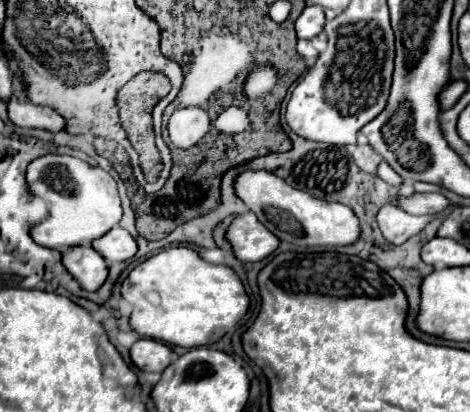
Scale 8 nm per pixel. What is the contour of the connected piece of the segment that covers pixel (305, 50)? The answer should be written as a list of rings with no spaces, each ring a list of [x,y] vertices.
[[[297,40],[297,54],[299,54],[309,66],[315,64],[315,60],[317,60],[317,56],[319,56],[319,52],[315,50],[315,46],[313,46],[311,40]]]

